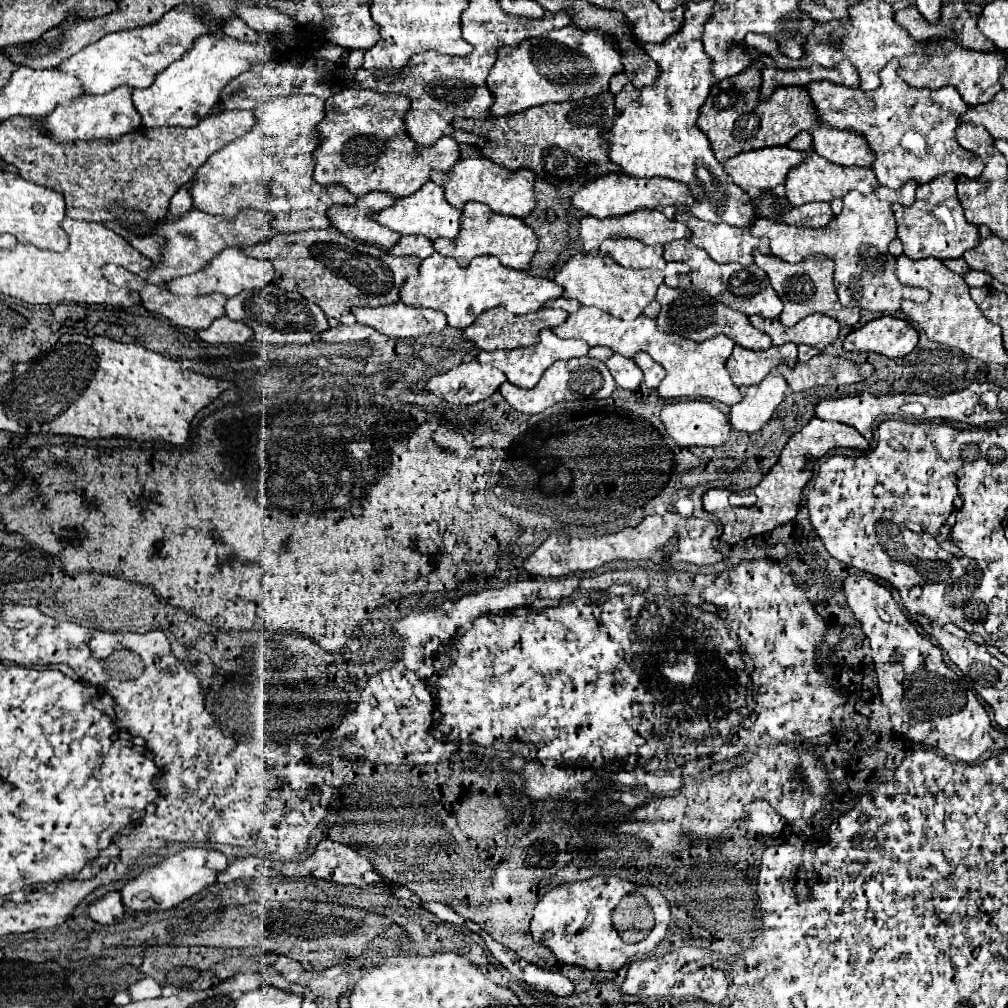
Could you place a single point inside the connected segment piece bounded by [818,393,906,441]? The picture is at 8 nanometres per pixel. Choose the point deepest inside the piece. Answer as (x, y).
(860, 412)

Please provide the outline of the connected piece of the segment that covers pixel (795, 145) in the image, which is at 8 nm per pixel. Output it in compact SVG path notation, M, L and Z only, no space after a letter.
M798 133L790 143L788 143L788 147L790 149L798 149L798 151L802 151L802 149L812 149L812 137L810 137L810 133Z

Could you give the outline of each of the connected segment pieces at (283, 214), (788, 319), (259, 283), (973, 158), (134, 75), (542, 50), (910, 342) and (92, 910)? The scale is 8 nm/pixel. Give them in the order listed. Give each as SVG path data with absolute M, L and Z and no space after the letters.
M292 95L292 97L272 97L264 103L260 103L254 109L258 123L252 131L248 131L244 137L232 141L228 147L222 147L218 153L214 153L206 165L198 169L194 175L194 187L190 189L190 195L194 199L194 207L210 213L210 215L222 215L226 219L234 219L240 209L260 209L274 215L272 227L278 233L298 233L308 229L330 229L332 223L326 215L326 211L332 205L352 205L356 197L350 195L344 185L330 184L318 185L312 177L314 173L314 159L312 153L318 149L320 139L316 125L324 119L324 101L312 97L312 95Z
M756 251L754 253L754 263L762 271L766 271L766 275L770 277L772 287L776 289L778 297L784 303L784 311L780 315L782 325L792 327L800 319L804 319L806 315L812 315L812 313L828 315L828 317L840 321L842 325L850 325L850 327L854 327L860 321L860 309L856 309L856 307L842 307L840 305L838 295L836 295L836 287L834 287L834 279L832 279L834 267L832 267L832 261L826 261L826 257L810 257L808 261L792 265L792 263L780 261L778 257L762 255L760 251Z
M224 249L224 253L220 253L220 257L216 257L216 261L212 261L212 265L208 265L208 269L200 269L200 273L168 281L168 289L174 295L190 295L190 297L210 295L210 293L222 293L226 297L234 297L246 289L266 287L276 277L278 277L278 273L270 261L244 255L244 253L240 253L240 249Z
M892 59L880 71L880 87L874 91L848 89L828 81L808 85L808 93L818 109L820 125L836 129L858 129L868 147L874 151L876 161L872 171L880 185L900 189L906 181L914 179L918 185L930 183L936 177L952 171L956 175L976 179L984 169L984 161L956 141L958 119L968 111L960 93L954 87L938 91L916 89L904 83L898 75L898 61Z
M178 5L168 11L160 21L148 27L134 27L128 31L108 33L100 41L84 47L84 51L72 55L58 69L64 73L76 75L82 81L86 93L98 95L108 93L120 85L148 87L154 83L154 77L172 61L180 59L198 37L210 33L210 17L200 5Z
M568 25L560 31L550 31L532 41L524 41L518 47L504 47L488 75L488 89L492 89L494 105L492 115L510 115L544 103L564 103L572 99L584 99L600 95L608 89L612 75L622 73L622 61L618 49L602 33L580 33L576 25Z
M884 315L854 329L844 339L846 351L872 351L896 359L908 355L918 343L918 331L904 319Z
M108 893L104 899L98 899L94 905L88 907L88 915L92 921L100 925L114 925L124 919L126 909L122 905L120 893Z

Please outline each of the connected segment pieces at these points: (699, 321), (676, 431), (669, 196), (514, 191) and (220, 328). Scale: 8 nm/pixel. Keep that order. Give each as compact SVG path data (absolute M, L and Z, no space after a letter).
M660 285L656 301L662 305L662 311L656 321L658 321L660 329L664 329L666 333L678 333L678 335L694 339L694 341L706 341L708 337L722 333L746 349L770 349L772 347L772 339L766 333L754 329L744 313L734 311L724 303L718 303L716 299L708 297L706 293L672 289L672 287Z
M676 401L662 409L662 423L680 447L718 447L730 439L728 417L708 401Z
M608 173L602 175L598 179L588 181L574 197L572 197L572 205L576 205L578 209L598 217L598 219L606 219L606 217L620 217L638 209L658 209L658 207L668 207L668 205L694 205L696 199L692 197L688 185L680 183L680 181L672 181L672 179L636 179L630 175L616 175L616 173Z
M476 157L476 159L460 159L448 173L432 173L430 179L444 189L446 201L456 209L464 209L464 205L474 199L488 205L496 213L522 219L522 217L528 217L536 207L534 177L536 175L528 169L510 171L486 157Z
M226 315L216 319L208 329L196 333L206 343L238 343L238 345L246 343L254 335L254 331L248 325L240 321L232 321Z

